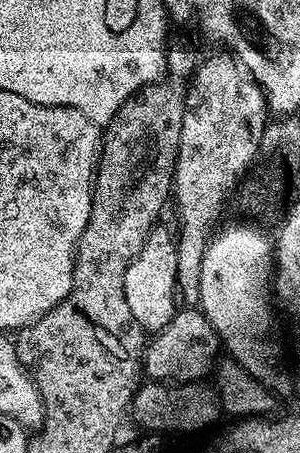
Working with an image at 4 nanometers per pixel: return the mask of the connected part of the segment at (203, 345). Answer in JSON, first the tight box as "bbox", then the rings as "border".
{"bbox":[142,308,222,383],"border":[[[184,308],[176,312],[170,323],[166,323],[166,327],[145,344],[142,369],[145,374],[148,372],[152,376],[149,378],[167,379],[172,383],[196,383],[203,378],[200,376],[208,368],[208,372],[213,368],[217,360],[216,352],[221,352],[222,349],[222,342],[216,335],[216,329],[199,308]]]}

